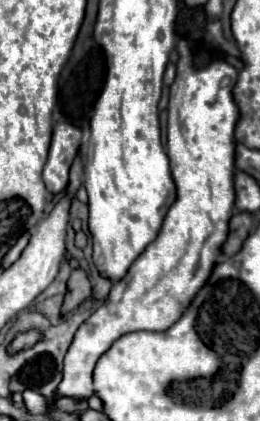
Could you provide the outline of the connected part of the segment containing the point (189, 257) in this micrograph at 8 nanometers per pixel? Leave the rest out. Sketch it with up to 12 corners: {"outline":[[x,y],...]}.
{"outline":[[180,40],[166,152],[176,200],[64,358],[94,394],[122,334],[170,328],[208,280],[234,212],[232,88]]}

